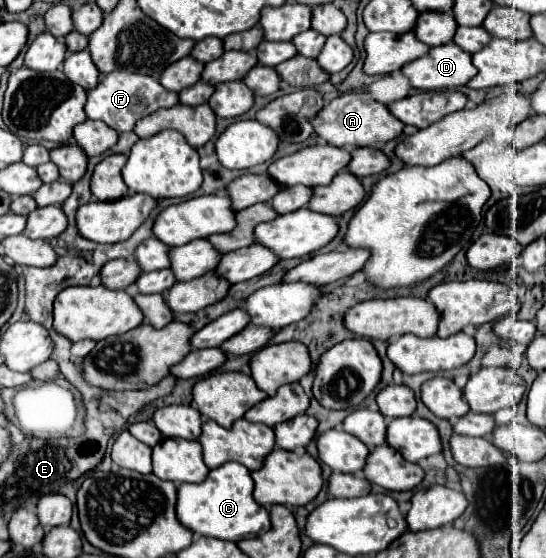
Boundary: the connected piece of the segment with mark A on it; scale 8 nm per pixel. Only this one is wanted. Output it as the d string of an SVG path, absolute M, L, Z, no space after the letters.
M366 92L340 94L320 110L312 124L316 134L332 146L382 146L398 138L404 128L404 124L390 114L386 104L372 100Z

